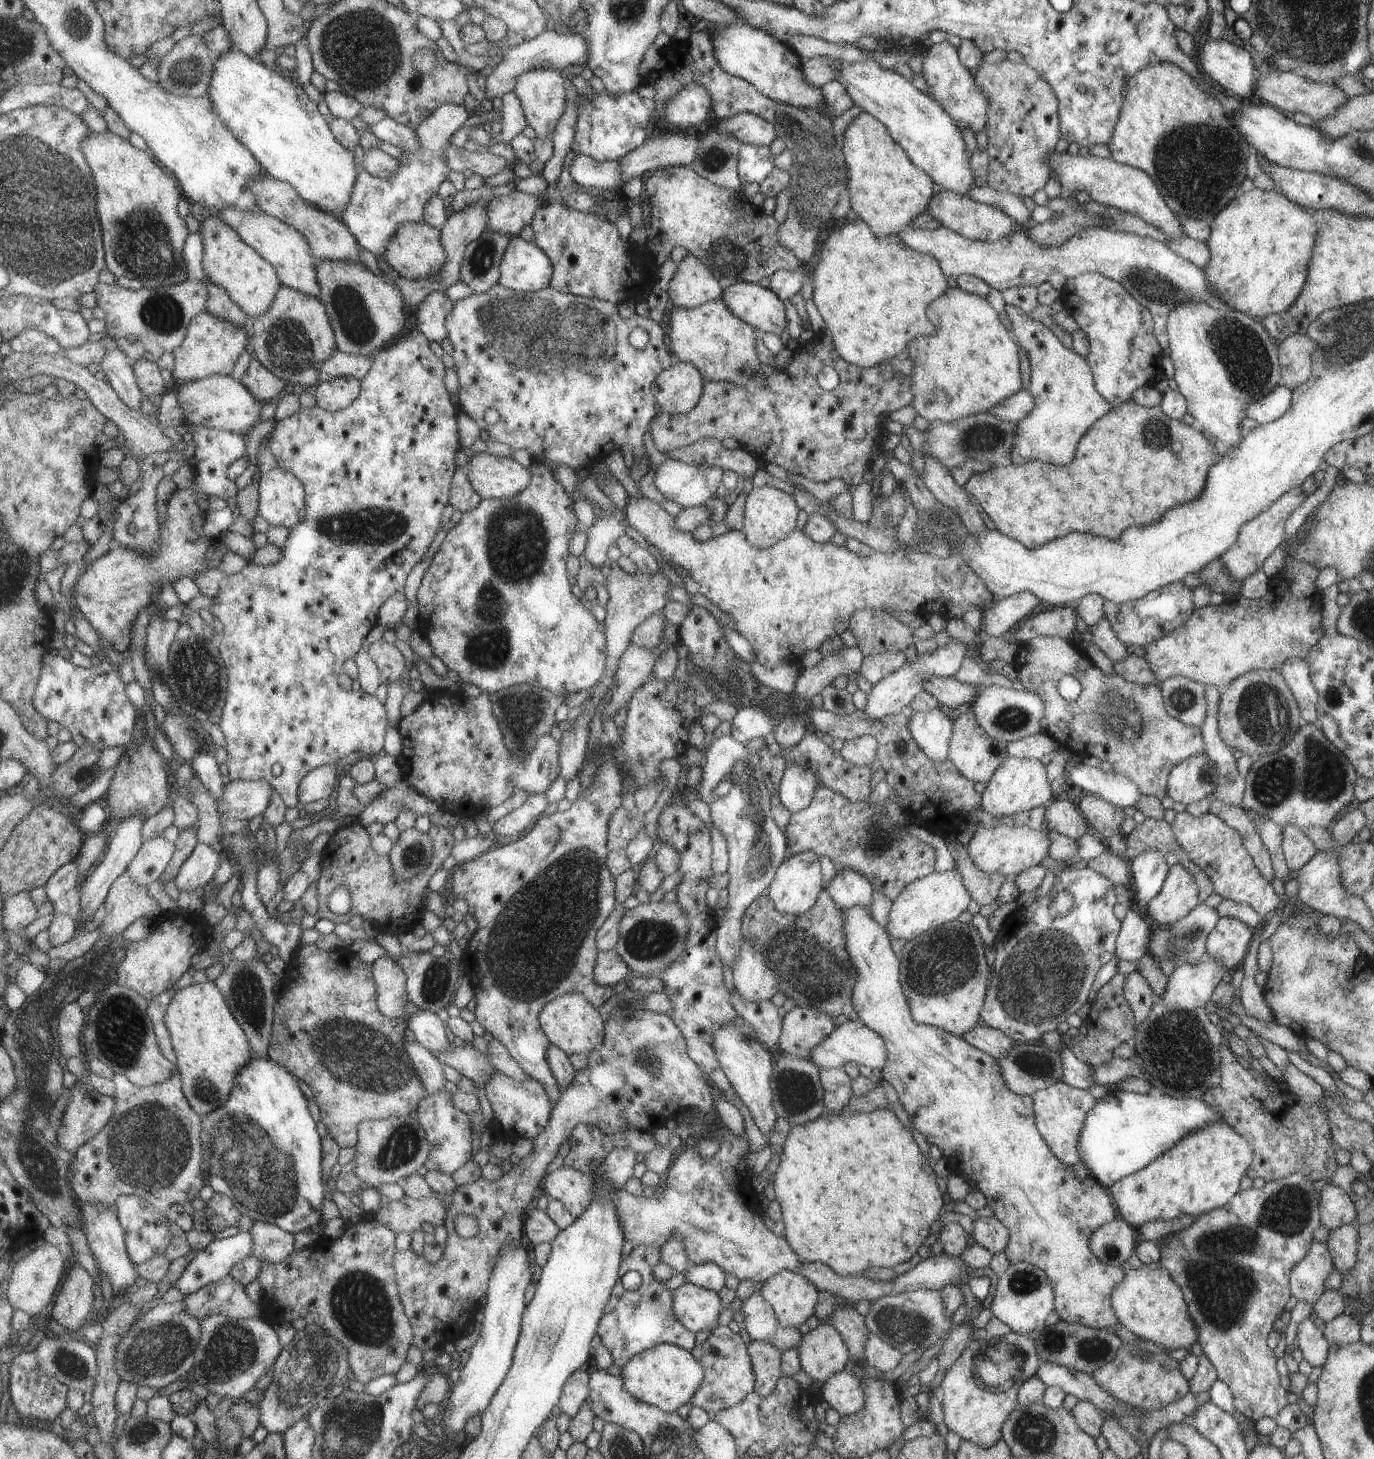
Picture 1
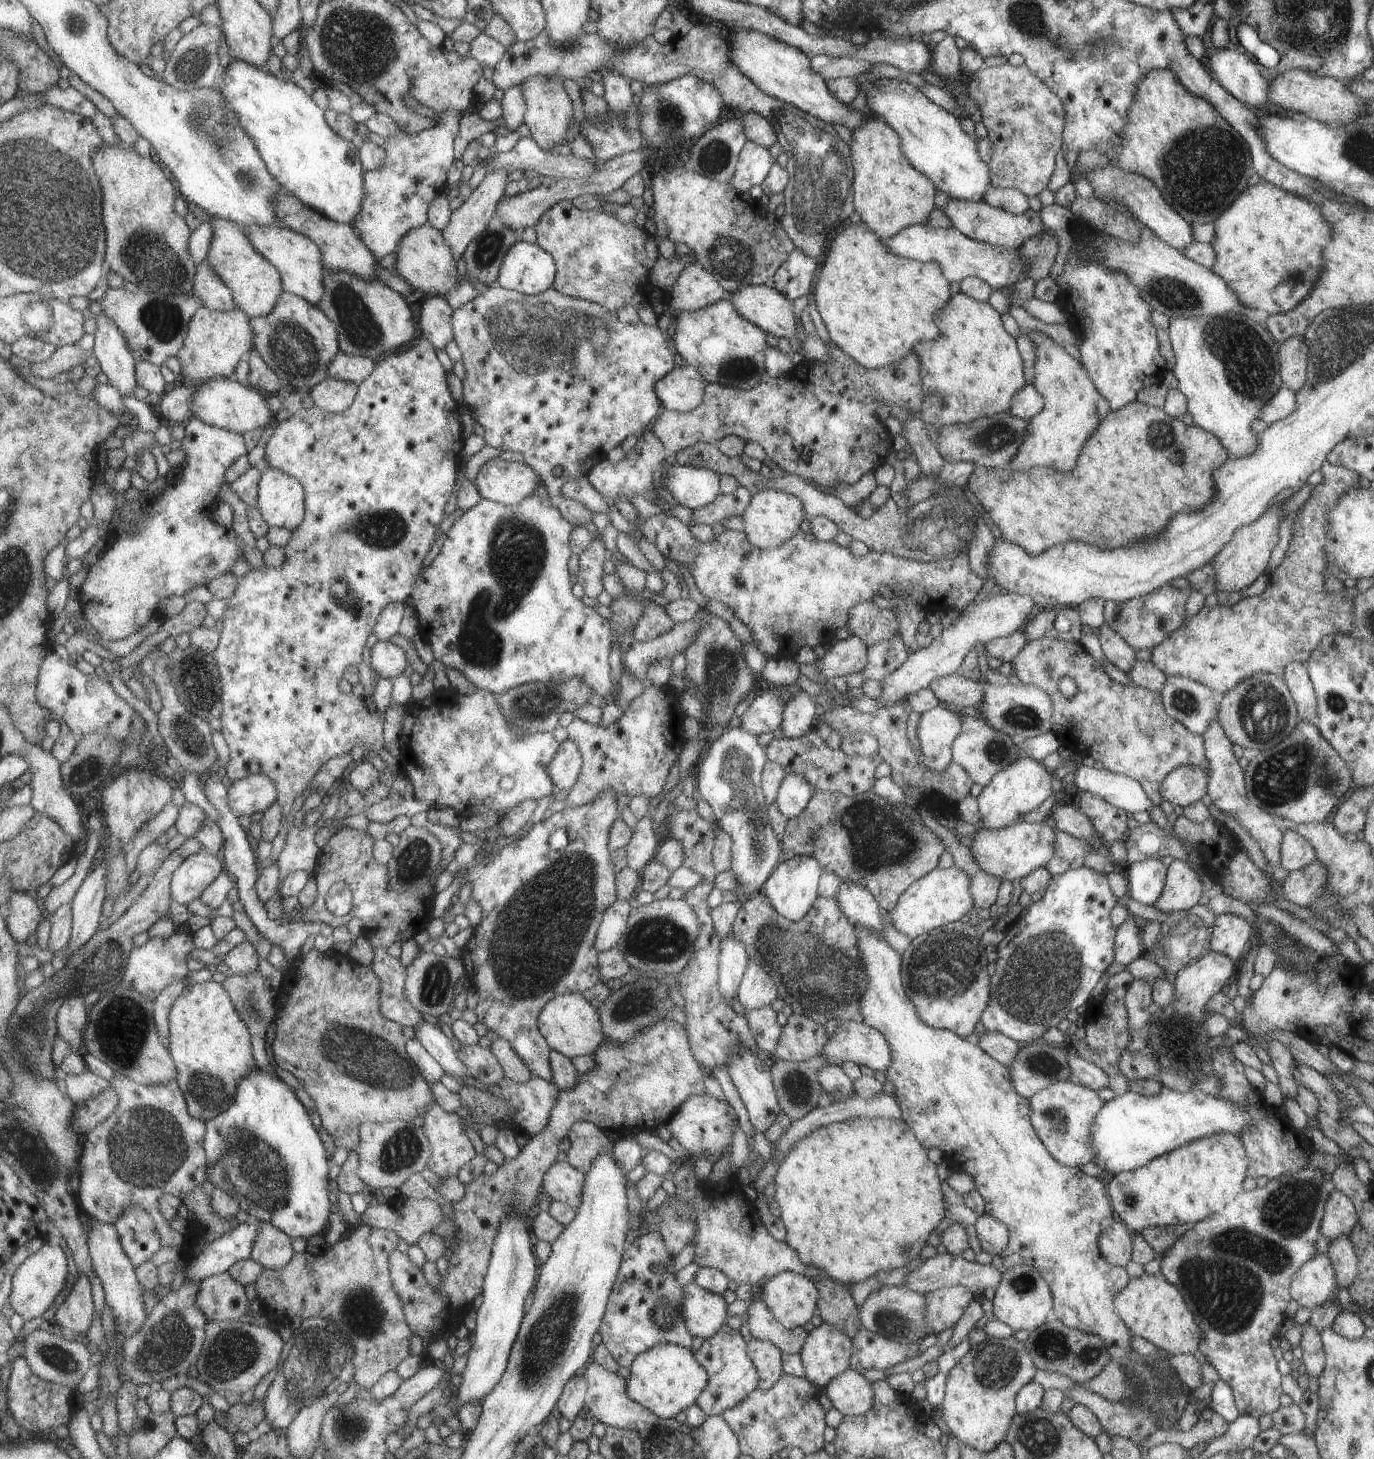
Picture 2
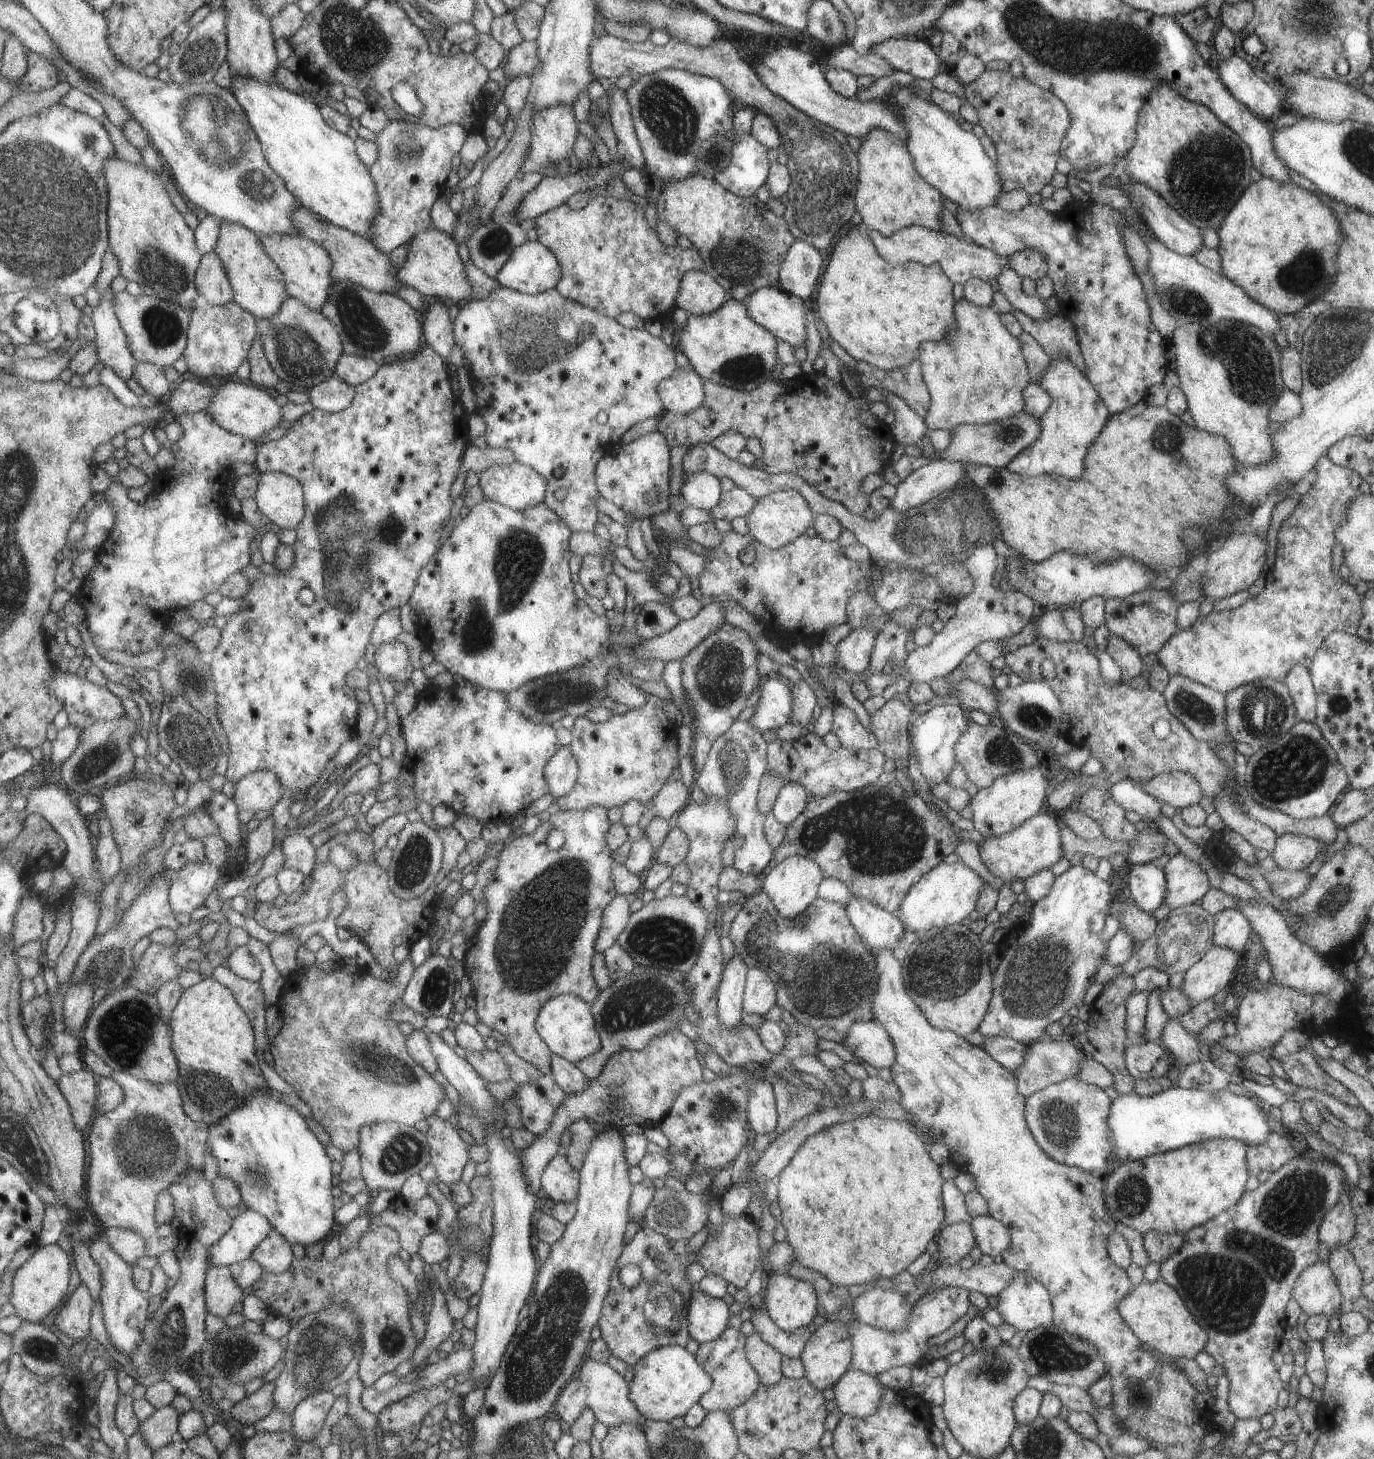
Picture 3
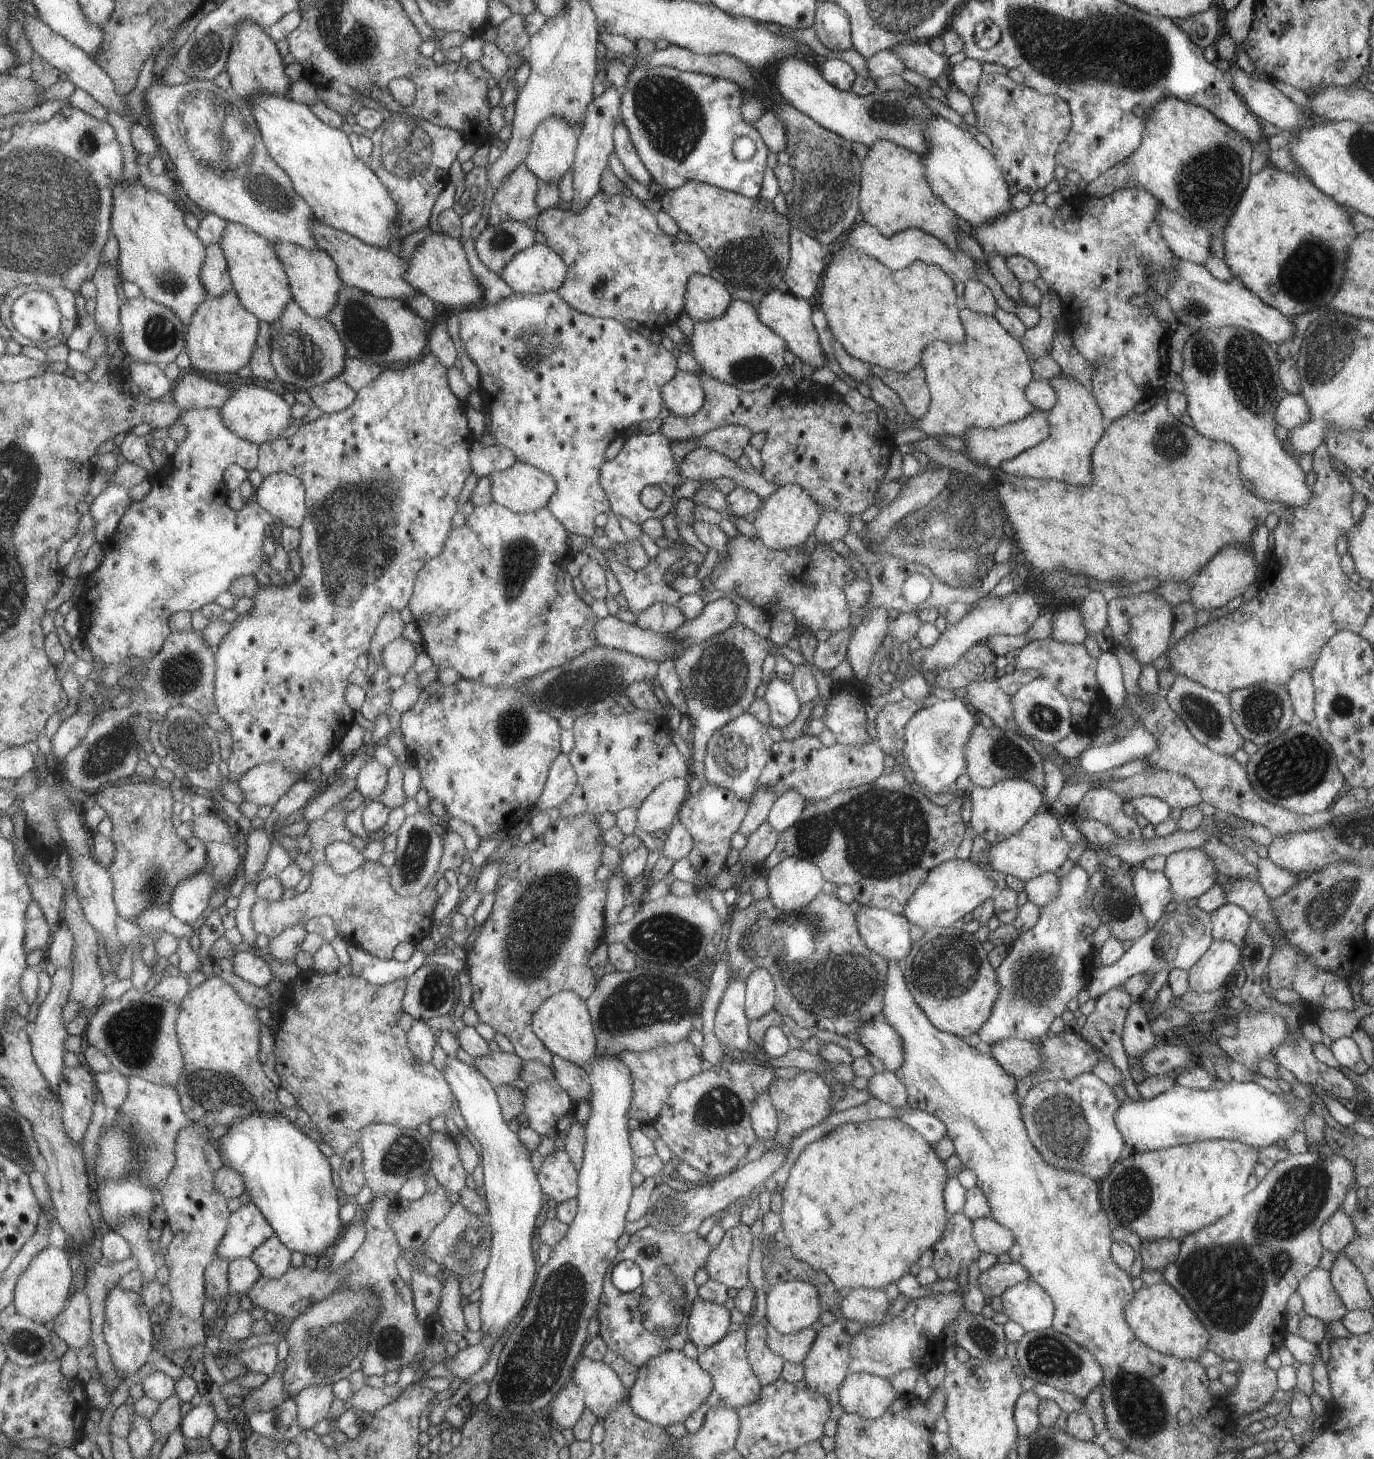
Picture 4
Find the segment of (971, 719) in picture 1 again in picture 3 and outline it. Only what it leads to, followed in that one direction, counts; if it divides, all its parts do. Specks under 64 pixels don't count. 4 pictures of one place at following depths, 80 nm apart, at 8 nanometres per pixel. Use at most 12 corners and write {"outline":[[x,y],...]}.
{"outline":[[993,721],[955,744],[968,783],[1045,764],[1032,744]]}

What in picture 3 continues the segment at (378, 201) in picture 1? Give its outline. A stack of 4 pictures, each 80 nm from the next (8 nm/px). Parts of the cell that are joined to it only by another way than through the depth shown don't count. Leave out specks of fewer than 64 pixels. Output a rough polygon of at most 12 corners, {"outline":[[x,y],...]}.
{"outline":[[390,121],[370,171],[369,239],[393,252],[432,227],[459,123]]}

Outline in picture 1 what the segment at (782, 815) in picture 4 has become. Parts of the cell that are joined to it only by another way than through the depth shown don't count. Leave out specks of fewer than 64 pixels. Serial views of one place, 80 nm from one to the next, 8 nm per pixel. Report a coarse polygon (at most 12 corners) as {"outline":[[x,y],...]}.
{"outline":[[789,764],[776,796],[792,815],[808,807],[815,776]]}

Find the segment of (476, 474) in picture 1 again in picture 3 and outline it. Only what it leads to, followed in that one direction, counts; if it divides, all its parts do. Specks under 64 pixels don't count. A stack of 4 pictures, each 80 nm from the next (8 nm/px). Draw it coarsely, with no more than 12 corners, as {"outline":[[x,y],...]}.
{"outline":[[518,460],[479,474],[487,499],[518,511],[545,502],[548,480]]}

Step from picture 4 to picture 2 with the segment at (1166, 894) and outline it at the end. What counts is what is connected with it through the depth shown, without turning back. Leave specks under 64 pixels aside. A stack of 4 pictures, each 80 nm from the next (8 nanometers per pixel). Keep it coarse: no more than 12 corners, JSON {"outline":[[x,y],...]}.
{"outline":[[1161,859],[1124,867],[1128,894],[1153,905],[1164,888]]}

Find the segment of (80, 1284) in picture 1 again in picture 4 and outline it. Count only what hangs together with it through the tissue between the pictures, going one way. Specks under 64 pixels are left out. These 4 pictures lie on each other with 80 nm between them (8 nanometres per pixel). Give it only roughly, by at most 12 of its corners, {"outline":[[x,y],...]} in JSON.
{"outline":[[77,1291],[53,1330],[75,1350],[92,1341],[92,1300]]}

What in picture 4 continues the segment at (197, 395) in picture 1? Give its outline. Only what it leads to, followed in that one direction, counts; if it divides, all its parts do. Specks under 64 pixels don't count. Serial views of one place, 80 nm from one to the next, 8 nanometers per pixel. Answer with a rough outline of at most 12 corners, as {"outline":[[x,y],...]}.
{"outline":[[253,384],[219,411],[228,429],[258,445],[277,439],[291,406]]}

